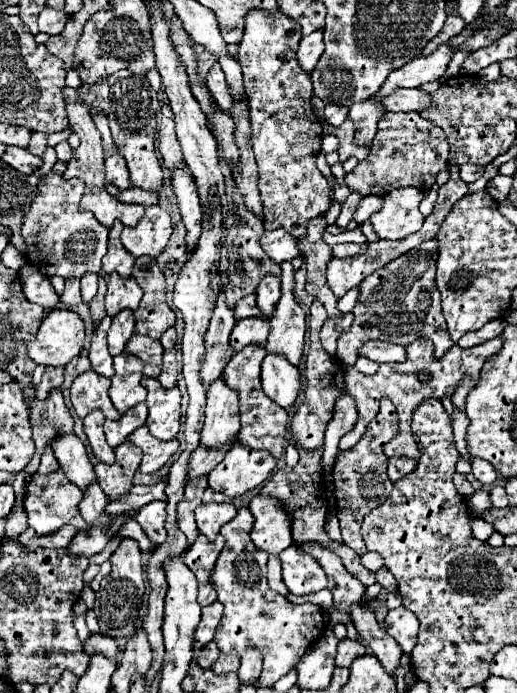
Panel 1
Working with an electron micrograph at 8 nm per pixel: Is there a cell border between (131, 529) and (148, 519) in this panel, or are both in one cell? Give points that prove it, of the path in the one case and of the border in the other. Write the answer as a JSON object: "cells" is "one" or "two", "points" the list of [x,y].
{"cells":"two","points":[[134,518],[141,525],[143,531],[145,531],[149,541],[156,544]]}

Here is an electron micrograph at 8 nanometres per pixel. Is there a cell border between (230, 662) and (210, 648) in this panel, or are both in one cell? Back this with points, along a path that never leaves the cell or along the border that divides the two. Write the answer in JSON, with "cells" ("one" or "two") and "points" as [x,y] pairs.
{"cells":"two","points":[[211,668],[213,666],[213,663],[219,658],[220,653]]}

